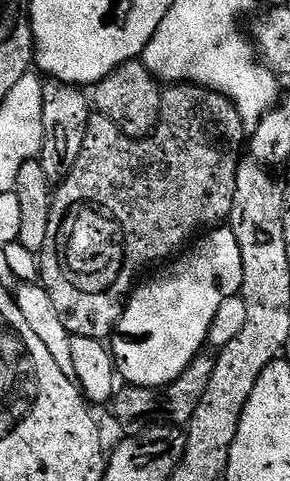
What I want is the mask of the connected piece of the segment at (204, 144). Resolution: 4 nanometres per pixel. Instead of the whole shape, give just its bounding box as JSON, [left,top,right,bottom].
[40,84,248,342]

